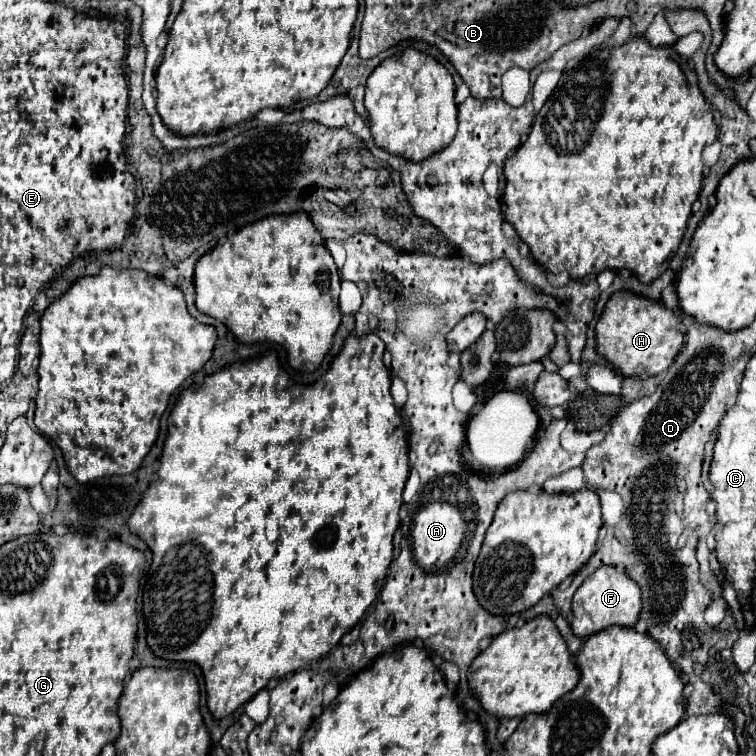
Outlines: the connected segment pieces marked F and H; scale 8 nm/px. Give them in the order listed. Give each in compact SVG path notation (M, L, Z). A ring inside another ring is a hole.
M601 566L577 588L571 600L571 610L571 630L577 638L587 638L611 626L631 628L635 626L637 616L641 612L641 588L637 588L637 584L629 580L629 576L623 570L617 570L613 566Z
M615 292L597 322L595 350L607 360L607 364L621 372L621 376L647 380L659 372L665 372L673 364L683 344L683 336L677 332L677 324L679 316L675 316L661 302L649 304L649 300L629 296L629 292Z

